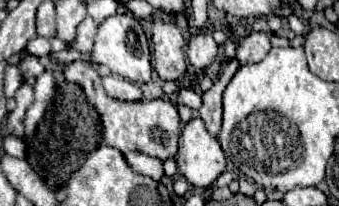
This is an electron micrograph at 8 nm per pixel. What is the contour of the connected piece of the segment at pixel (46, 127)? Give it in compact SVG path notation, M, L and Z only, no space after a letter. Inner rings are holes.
M63 82L57 88L55 100L45 110L43 120L37 124L35 134L27 142L27 160L31 168L41 176L41 180L51 188L59 190L65 186L69 176L85 162L87 154L99 146L101 136L101 122L95 112L91 110L85 94L77 88L77 84Z

